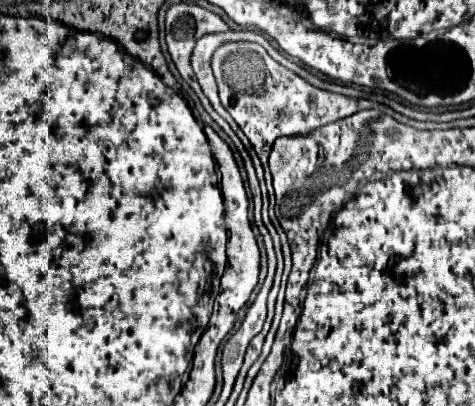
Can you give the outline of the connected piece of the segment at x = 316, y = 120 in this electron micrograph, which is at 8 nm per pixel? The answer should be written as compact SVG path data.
M228 42L212 56L212 70L218 82L222 106L230 112L234 122L254 146L258 158L268 170L268 154L276 138L306 134L318 126L336 122L362 110L358 98L324 92L310 86L288 68L274 62L260 44Z

